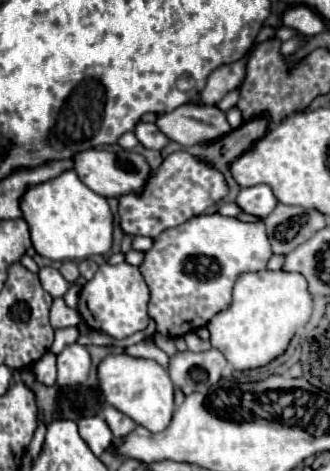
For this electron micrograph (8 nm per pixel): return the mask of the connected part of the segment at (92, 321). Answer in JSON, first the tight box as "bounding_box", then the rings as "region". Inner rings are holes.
{"bounding_box":[79,262,149,338],"region":[[[121,262],[117,266],[103,264],[97,274],[83,286],[79,296],[79,314],[93,328],[107,332],[113,338],[127,338],[149,324],[147,316],[149,288],[137,266]]]}

